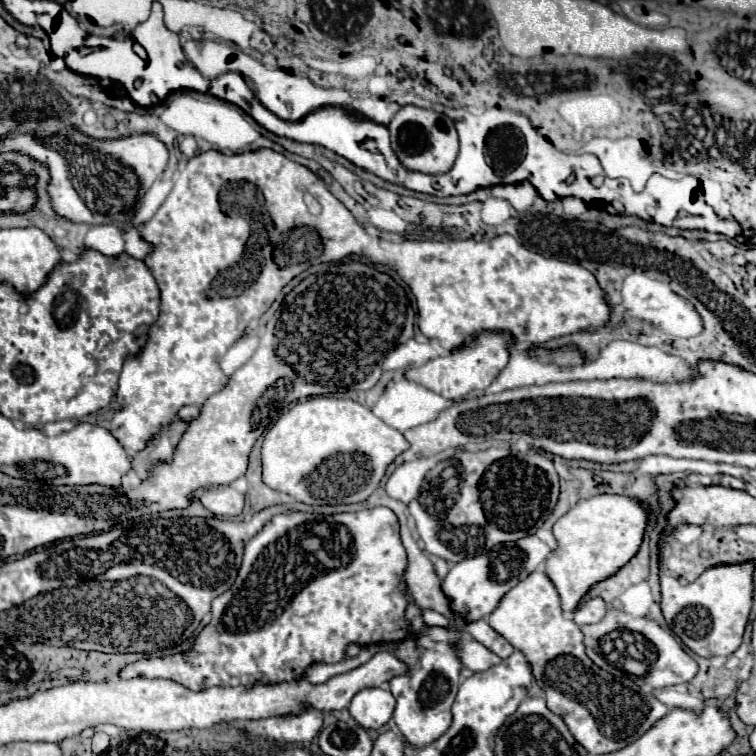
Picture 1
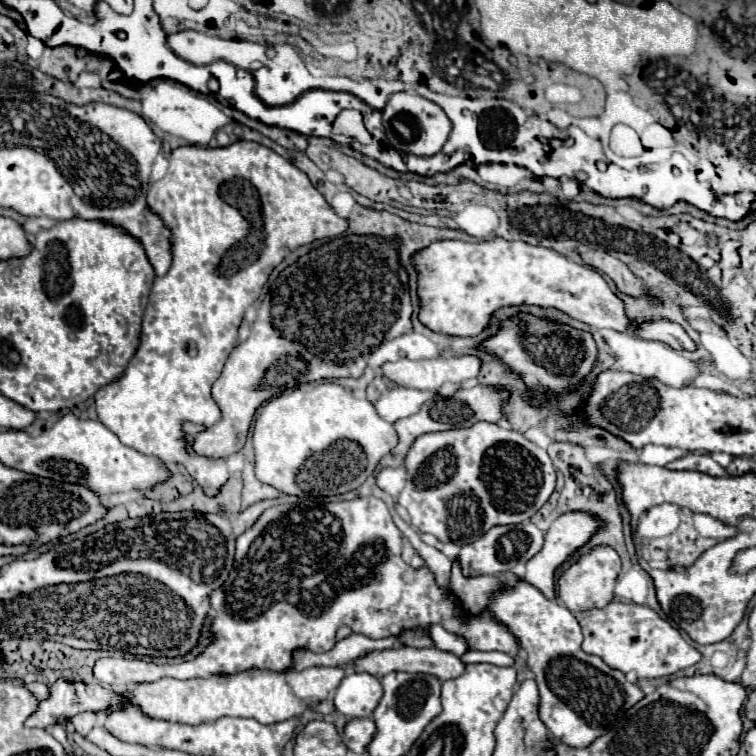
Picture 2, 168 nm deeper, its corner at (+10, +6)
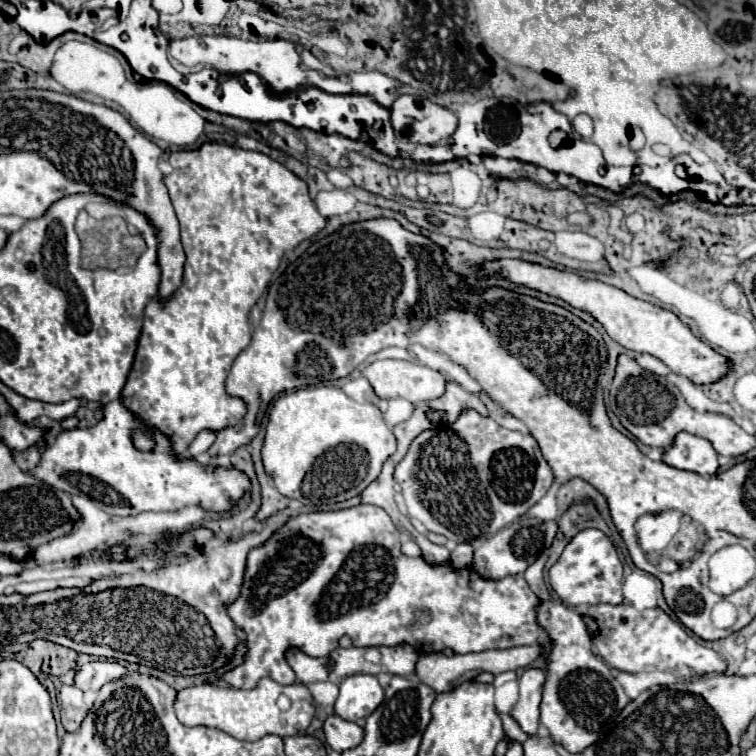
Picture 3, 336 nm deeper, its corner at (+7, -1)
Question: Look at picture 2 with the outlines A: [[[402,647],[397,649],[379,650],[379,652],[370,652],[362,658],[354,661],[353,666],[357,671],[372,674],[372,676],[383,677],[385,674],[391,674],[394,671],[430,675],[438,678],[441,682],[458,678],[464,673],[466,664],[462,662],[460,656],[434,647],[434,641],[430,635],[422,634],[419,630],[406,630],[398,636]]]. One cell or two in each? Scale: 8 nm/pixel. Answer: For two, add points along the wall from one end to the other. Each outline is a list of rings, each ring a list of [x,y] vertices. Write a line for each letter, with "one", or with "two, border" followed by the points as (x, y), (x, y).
A: two, border (402, 645), (418, 647), (433, 647)

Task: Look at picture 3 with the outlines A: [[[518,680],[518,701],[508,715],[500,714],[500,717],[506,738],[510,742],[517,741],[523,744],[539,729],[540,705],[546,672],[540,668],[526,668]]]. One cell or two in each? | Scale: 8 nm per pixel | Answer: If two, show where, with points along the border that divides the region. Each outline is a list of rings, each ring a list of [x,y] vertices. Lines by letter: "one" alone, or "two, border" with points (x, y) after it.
A: two, border (508, 715), (519, 726), (530, 735)

